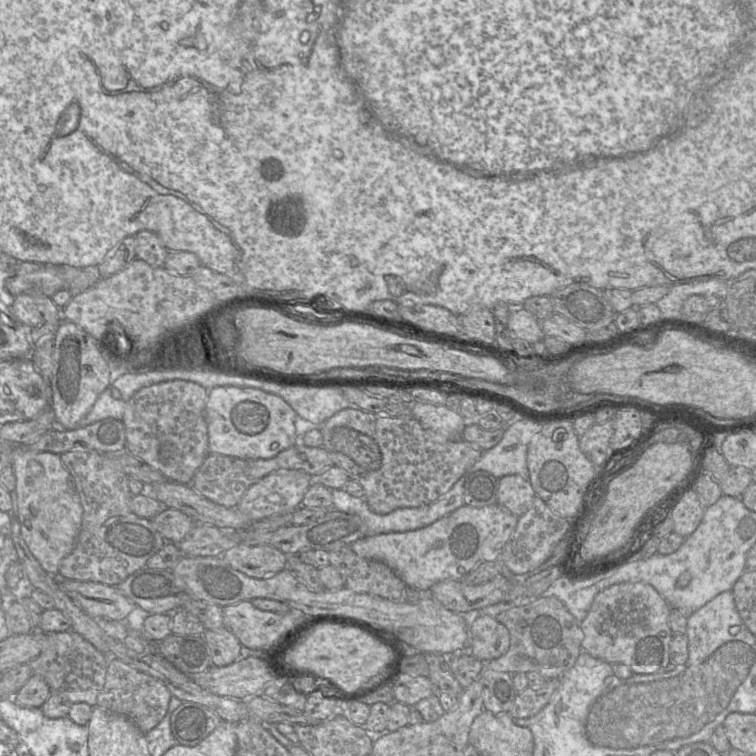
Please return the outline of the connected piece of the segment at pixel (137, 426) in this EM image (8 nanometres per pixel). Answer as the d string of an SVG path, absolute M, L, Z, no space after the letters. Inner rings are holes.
M184 380L160 382L137 391L123 415L126 450L161 472L169 481L191 484L209 453L206 404L208 390Z

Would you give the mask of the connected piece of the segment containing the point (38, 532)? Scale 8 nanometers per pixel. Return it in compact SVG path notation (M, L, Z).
M20 445L14 446L11 467L16 478L14 492L21 535L42 568L50 575L59 575L60 561L73 551L82 524L83 508L73 479L63 465L60 455L51 452L32 451Z

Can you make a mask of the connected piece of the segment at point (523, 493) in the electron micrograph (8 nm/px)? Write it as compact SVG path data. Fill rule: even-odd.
M506 475L498 480L497 504L517 517L530 508L534 497L530 482L520 475Z

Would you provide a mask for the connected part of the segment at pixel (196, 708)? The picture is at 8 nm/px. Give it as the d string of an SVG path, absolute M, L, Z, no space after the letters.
M183 702L172 714L170 728L178 744L196 746L222 722L209 708L194 702Z

